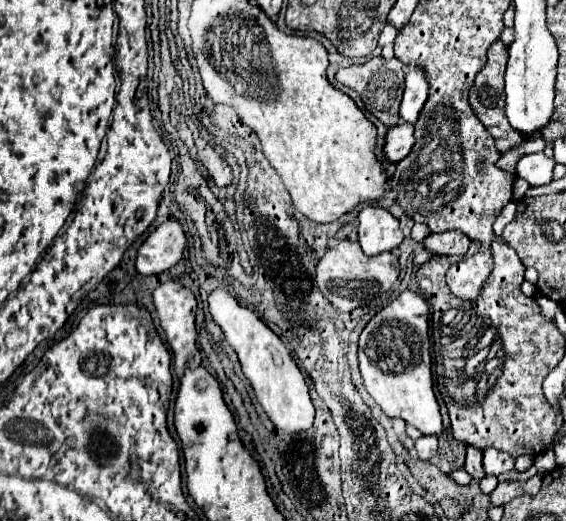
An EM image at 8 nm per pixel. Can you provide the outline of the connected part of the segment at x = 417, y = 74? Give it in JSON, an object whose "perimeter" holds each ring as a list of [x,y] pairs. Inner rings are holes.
{"perimeter":[[[409,64],[405,76],[405,94],[401,102],[401,118],[409,124],[415,124],[427,96],[429,96],[429,84],[423,68],[419,68],[417,64]]]}

